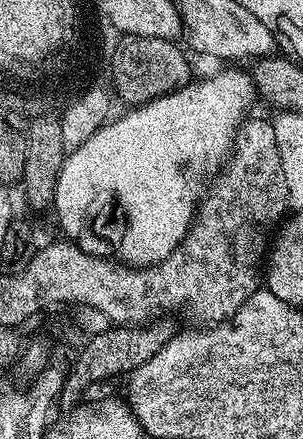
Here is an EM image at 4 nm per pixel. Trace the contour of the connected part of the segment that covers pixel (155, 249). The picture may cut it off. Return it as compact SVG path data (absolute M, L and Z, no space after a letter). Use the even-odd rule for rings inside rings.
M224 67L221 69L224 70L221 73L214 74L213 77L204 77L201 81L193 79L180 89L175 89L172 93L162 95L153 101L147 101L145 105L129 108L127 111L124 111L128 113L122 114L117 121L115 119L109 120L97 133L90 135L90 139L86 139L86 143L75 146L67 154L64 165L61 166L60 174L58 175L56 199L54 202L56 217L60 220L61 231L64 232L61 234L65 238L80 239L76 237L86 236L92 229L92 221L97 221L100 224L101 235L112 244L113 251L117 253L115 256L129 267L161 265L180 246L182 239L188 234L189 227L196 220L198 202L205 196L206 186L221 172L222 166L231 158L232 150L236 148L236 134L239 133L240 126L244 124L249 116L248 108L251 107L252 100L257 100L258 97L251 72L244 70L243 73L240 70L243 68L240 67Z

